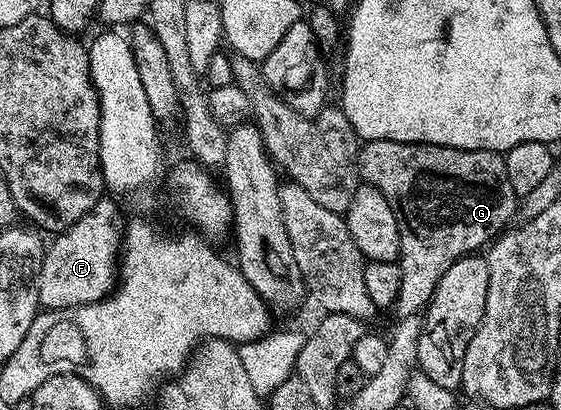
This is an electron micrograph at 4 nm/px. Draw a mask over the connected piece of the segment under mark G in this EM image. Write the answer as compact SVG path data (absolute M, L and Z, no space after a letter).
M372 139L361 144L358 174L362 183L370 183L380 189L384 197L388 197L388 205L392 205L396 213L400 229L400 253L396 262L402 269L402 285L392 311L399 320L425 312L442 274L457 259L481 252L503 234L511 226L520 202L520 197L508 181L505 158L497 151L465 151L431 143Z

